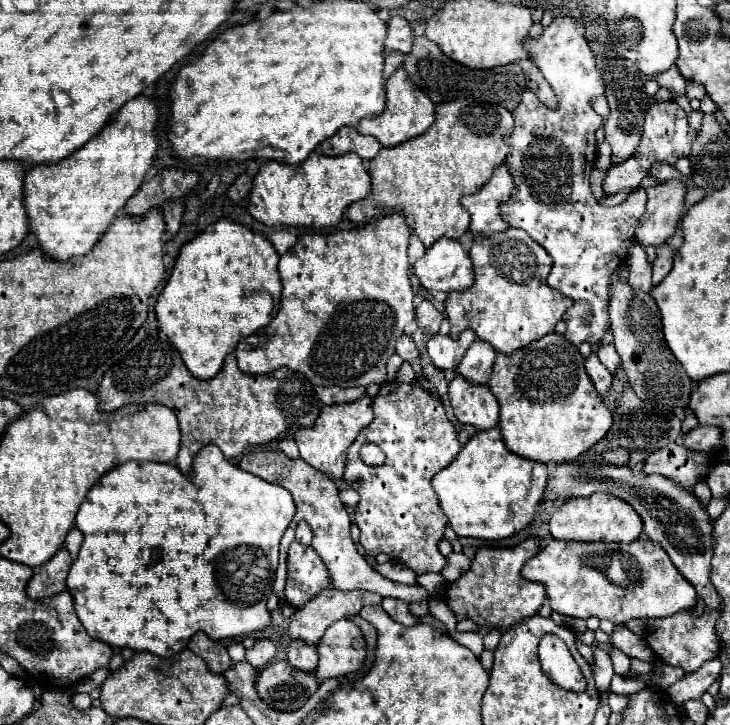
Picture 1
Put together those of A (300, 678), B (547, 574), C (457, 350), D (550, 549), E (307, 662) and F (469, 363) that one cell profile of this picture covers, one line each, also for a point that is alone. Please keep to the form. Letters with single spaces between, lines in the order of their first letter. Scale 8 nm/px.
A
B D
C
E
F

